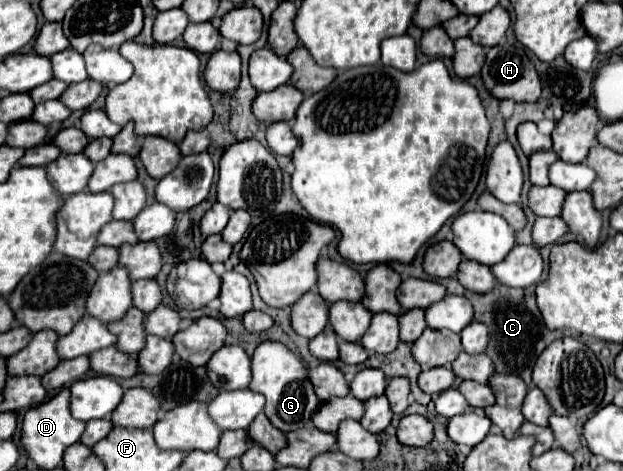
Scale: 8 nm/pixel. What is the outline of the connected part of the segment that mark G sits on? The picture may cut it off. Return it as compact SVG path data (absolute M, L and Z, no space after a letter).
M261 342L255 348L255 354L251 358L251 372L253 372L253 380L249 384L249 388L253 392L259 392L265 396L265 414L271 420L271 424L275 428L281 428L285 434L299 430L303 426L307 426L311 422L311 416L315 414L315 410L321 406L313 384L307 376L307 368L301 364L299 356L293 354L285 344L281 342Z

